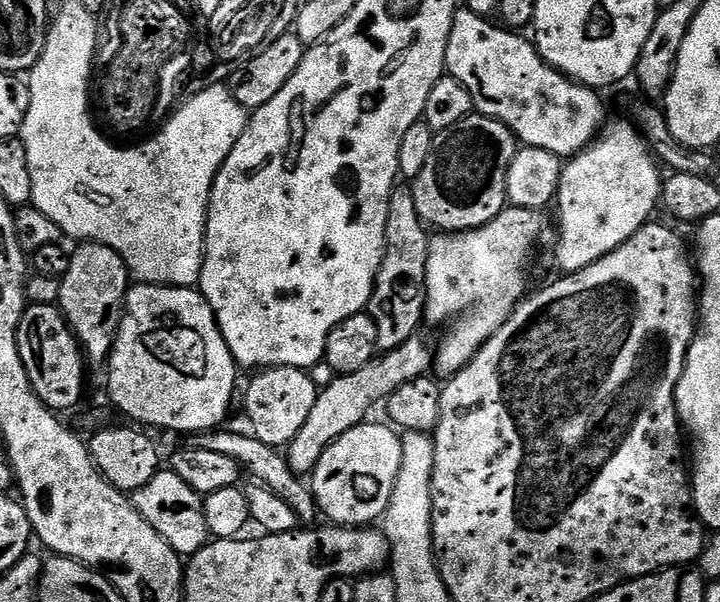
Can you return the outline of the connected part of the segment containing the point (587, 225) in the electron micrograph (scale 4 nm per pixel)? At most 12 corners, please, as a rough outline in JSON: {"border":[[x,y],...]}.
{"border":[[611,120],[560,170],[556,264],[582,270],[653,219],[661,169]]}

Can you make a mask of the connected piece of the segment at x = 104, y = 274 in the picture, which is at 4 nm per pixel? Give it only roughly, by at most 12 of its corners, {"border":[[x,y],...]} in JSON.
{"border":[[84,242],[59,277],[58,307],[89,365],[107,365],[128,267]]}

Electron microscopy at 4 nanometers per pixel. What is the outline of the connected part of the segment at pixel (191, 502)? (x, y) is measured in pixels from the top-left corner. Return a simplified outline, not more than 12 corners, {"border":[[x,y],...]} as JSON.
{"border":[[157,472],[130,499],[181,558],[209,543],[204,497]]}

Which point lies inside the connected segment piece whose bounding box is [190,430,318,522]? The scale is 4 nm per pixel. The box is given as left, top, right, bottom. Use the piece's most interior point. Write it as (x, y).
(269, 466)

